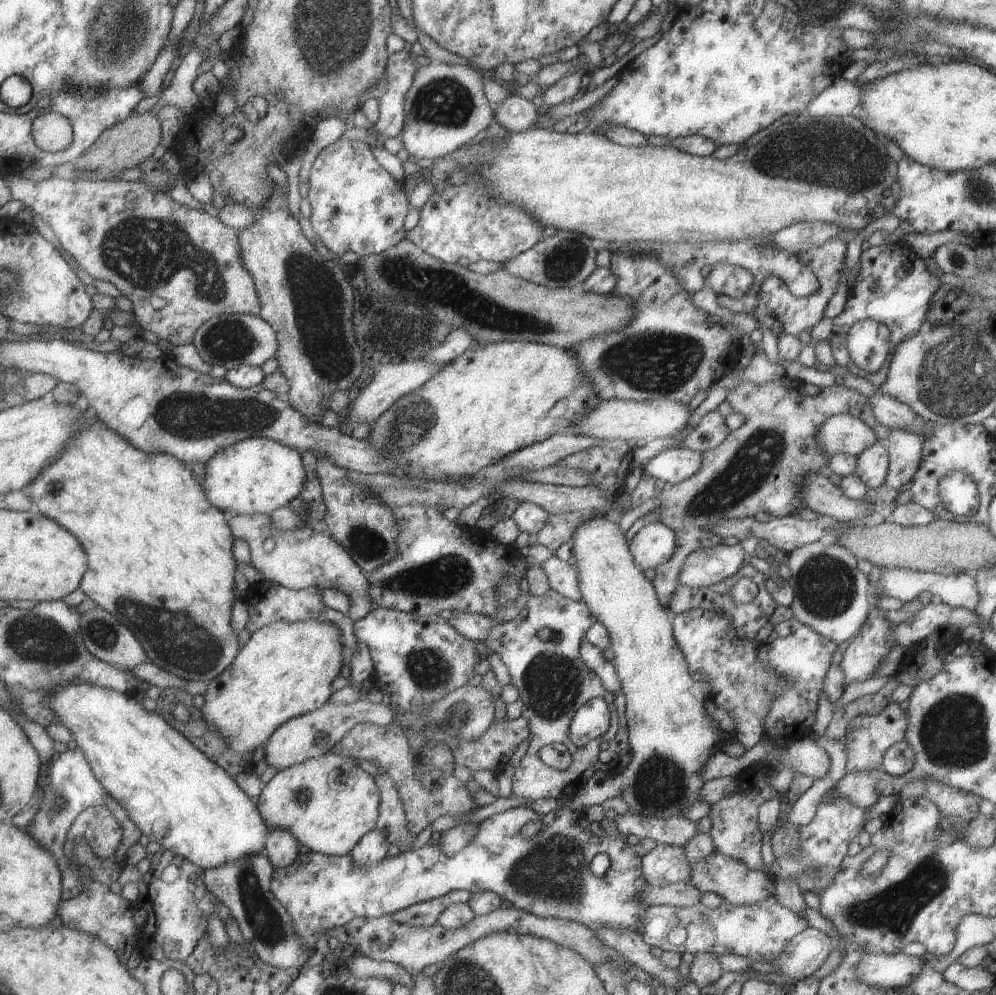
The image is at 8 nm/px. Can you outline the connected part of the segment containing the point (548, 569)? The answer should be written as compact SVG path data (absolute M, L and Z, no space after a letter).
M552 554L539 566L547 577L551 589L571 600L582 601L575 567L571 567L565 561L558 559L555 554Z

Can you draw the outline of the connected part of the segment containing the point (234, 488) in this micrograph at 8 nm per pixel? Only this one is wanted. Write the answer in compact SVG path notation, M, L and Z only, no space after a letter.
M265 437L246 438L212 454L204 464L204 477L200 484L211 506L221 512L232 510L236 515L270 514L273 509L287 504L301 492L306 466L301 463L300 454L284 444Z

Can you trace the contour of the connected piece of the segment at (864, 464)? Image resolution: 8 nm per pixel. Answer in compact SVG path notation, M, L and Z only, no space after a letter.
M876 442L864 448L856 457L854 474L867 488L881 492L888 467L888 452L885 442Z

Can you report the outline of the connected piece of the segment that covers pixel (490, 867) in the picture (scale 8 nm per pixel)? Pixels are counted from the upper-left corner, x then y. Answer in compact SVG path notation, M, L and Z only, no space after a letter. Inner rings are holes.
M511 807L478 823L478 830L473 840L453 856L447 856L441 852L439 840L436 844L425 844L421 848L401 851L396 856L387 855L371 866L357 866L349 853L333 856L305 849L299 852L293 864L274 867L270 889L291 917L293 930L301 944L313 954L315 941L322 930L344 925L355 917L375 918L392 915L399 909L437 898L455 889L465 889L470 893L477 890L491 891L502 901L507 900L511 907L538 917L575 921L590 928L592 932L601 925L638 932L642 914L650 908L638 897L640 890L645 888L646 884L640 857L635 853L633 846L626 844L620 834L609 835L598 822L587 820L581 811L559 807L554 811L541 814L529 807ZM530 820L539 820L541 827L533 838L524 838L519 829ZM595 854L607 854L610 860L609 867L601 876L593 876L589 871L589 862Z

